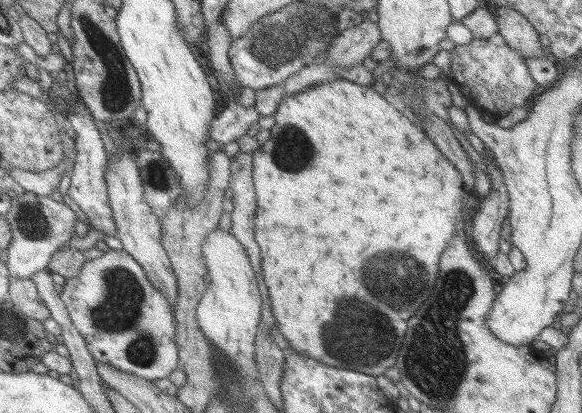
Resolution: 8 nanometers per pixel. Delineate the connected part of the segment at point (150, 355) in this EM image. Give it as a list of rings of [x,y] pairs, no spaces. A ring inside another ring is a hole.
[[[109,250],[95,259],[87,260],[79,275],[66,279],[60,294],[72,324],[87,342],[87,349],[96,362],[111,364],[125,372],[149,381],[165,379],[178,365],[175,341],[176,320],[169,301],[151,285],[143,267],[122,250]]]

